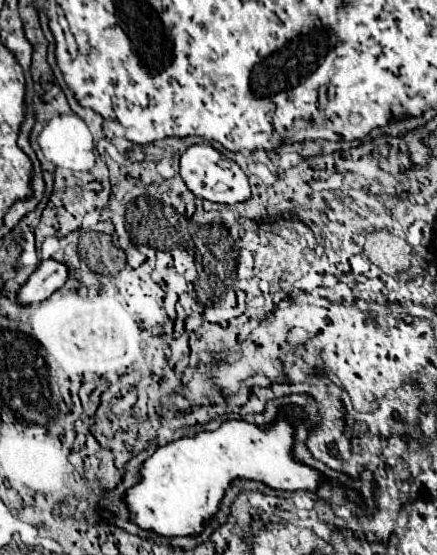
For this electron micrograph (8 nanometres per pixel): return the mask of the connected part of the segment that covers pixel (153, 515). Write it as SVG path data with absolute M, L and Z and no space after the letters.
M279 413L279 419L269 429L259 429L247 421L231 419L225 421L217 431L205 431L197 433L195 437L185 437L179 441L173 441L165 447L159 447L141 467L141 481L133 485L127 491L127 505L131 511L131 519L149 531L155 531L165 537L177 537L177 535L197 535L201 533L205 521L217 513L217 505L225 491L229 489L231 481L237 477L243 479L257 479L273 489L307 489L317 491L319 483L325 479L319 471L293 461L291 459L291 445L293 445L293 425L291 421Z

